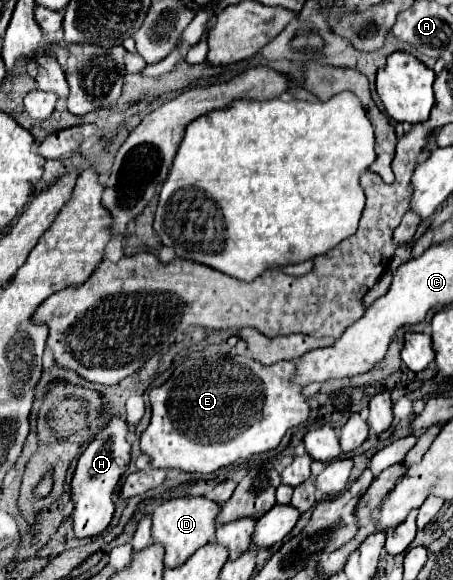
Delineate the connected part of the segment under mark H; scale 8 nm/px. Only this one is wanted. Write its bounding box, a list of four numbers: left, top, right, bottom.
[71,417,131,539]

